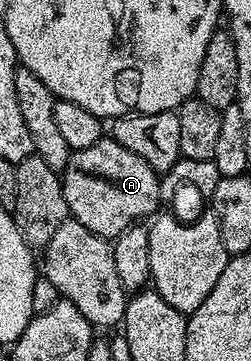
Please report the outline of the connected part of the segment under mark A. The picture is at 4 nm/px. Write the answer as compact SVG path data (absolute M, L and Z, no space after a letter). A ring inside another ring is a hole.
M102 138L95 146L87 146L87 150L73 152L60 178L70 217L87 226L91 234L110 242L132 224L148 221L163 204L161 176L139 154L131 154L131 150L111 138Z

